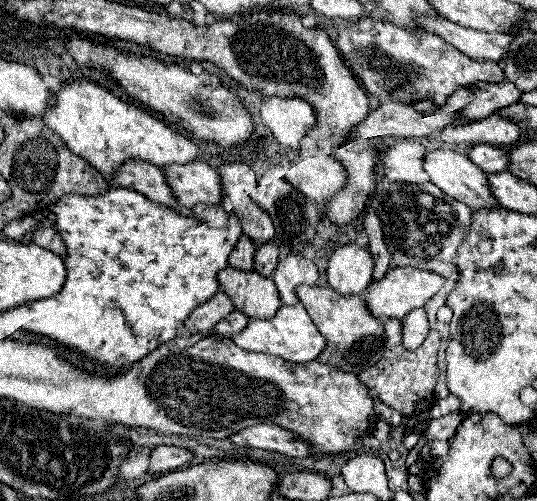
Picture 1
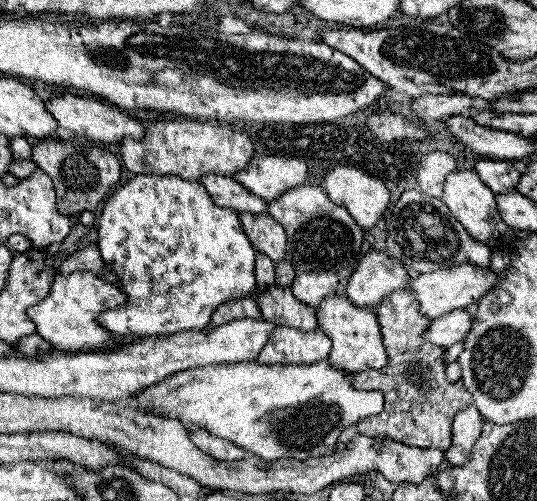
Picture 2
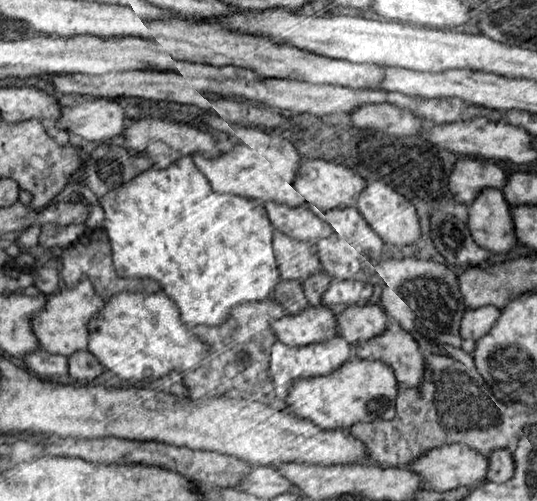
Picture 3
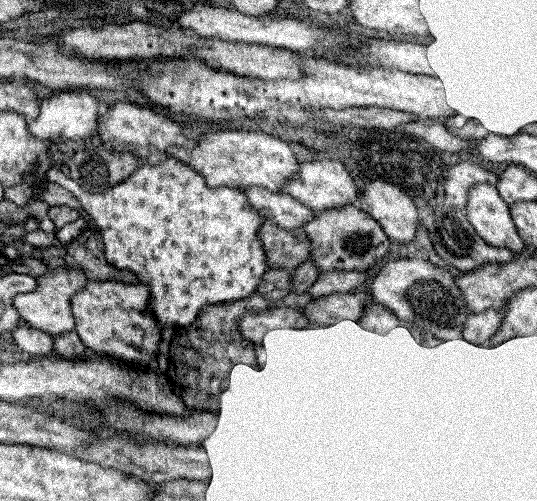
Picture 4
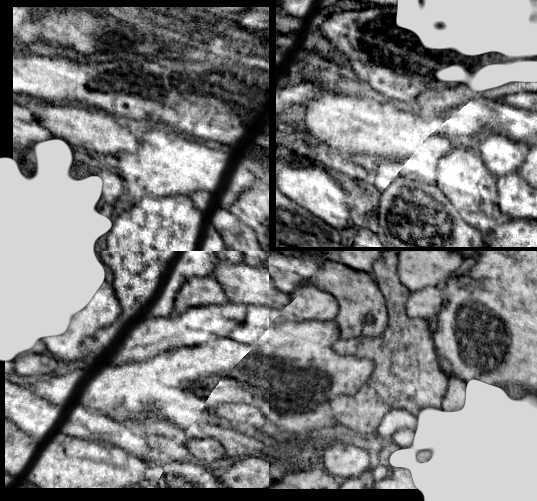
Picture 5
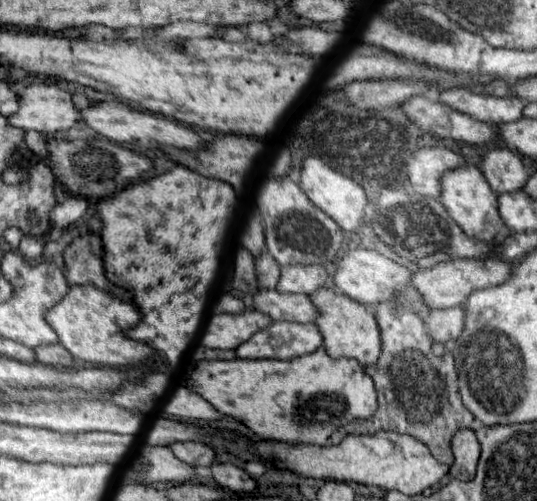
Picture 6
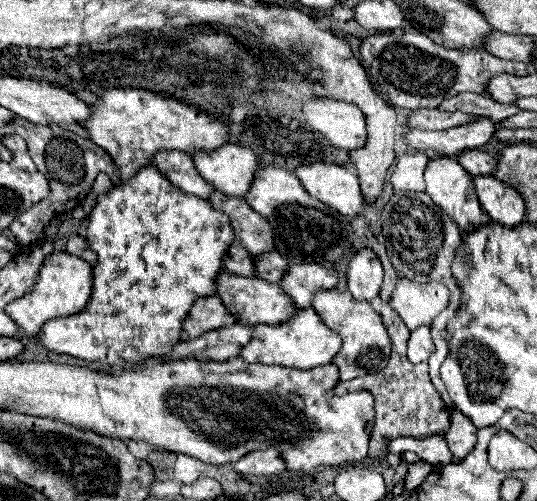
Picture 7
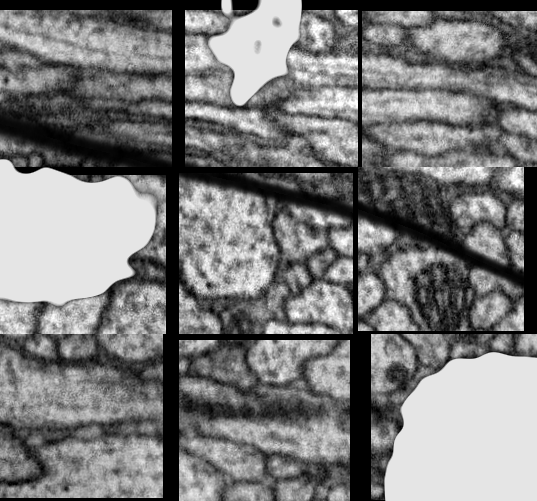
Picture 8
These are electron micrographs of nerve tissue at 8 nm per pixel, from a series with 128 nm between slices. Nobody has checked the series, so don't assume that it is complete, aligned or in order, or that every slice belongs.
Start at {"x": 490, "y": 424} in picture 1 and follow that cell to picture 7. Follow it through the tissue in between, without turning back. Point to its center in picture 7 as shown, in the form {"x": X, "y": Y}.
{"x": 463, "y": 499}

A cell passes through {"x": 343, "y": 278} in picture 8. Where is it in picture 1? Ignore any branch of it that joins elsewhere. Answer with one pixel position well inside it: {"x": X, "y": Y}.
{"x": 291, "y": 272}

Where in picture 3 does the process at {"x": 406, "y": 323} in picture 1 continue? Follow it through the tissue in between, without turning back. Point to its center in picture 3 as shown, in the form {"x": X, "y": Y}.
{"x": 476, "y": 322}

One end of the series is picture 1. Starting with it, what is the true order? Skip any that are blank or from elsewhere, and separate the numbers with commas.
1, 7, 5, 2, 6, 4, 3, 8

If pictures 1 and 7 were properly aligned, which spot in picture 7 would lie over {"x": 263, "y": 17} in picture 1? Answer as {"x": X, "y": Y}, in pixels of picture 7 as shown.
{"x": 293, "y": 12}

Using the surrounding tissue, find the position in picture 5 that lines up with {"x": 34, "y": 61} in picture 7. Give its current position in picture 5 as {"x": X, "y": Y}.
{"x": 61, "y": 72}

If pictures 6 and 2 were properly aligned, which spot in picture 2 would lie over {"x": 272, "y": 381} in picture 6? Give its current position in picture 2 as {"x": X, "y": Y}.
{"x": 286, "y": 392}

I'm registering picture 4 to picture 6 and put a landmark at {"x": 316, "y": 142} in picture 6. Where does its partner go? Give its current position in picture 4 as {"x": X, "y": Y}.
{"x": 360, "y": 159}

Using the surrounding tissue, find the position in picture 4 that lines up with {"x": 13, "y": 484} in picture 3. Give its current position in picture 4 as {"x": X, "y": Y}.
{"x": 3, "y": 474}

